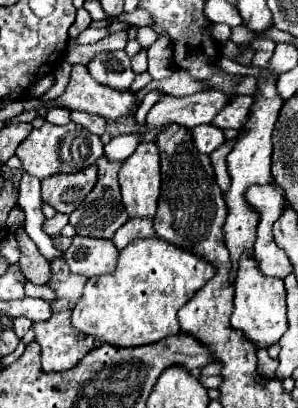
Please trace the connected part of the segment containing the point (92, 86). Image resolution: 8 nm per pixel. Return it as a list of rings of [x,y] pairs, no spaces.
[[[74,66],[70,84],[62,96],[43,102],[38,98],[25,96],[22,105],[25,111],[37,110],[43,106],[64,106],[70,110],[82,110],[90,114],[98,114],[102,118],[120,118],[128,116],[134,104],[132,92],[116,92],[108,86],[100,86],[84,66]]]

